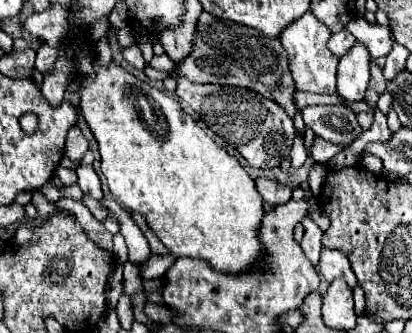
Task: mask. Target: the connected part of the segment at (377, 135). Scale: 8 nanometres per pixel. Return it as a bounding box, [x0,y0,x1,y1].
[362,106,392,144]

